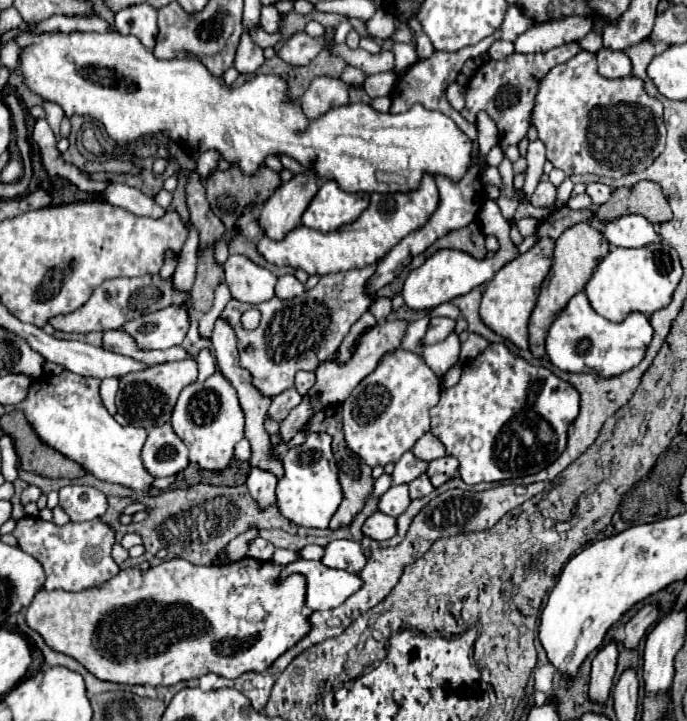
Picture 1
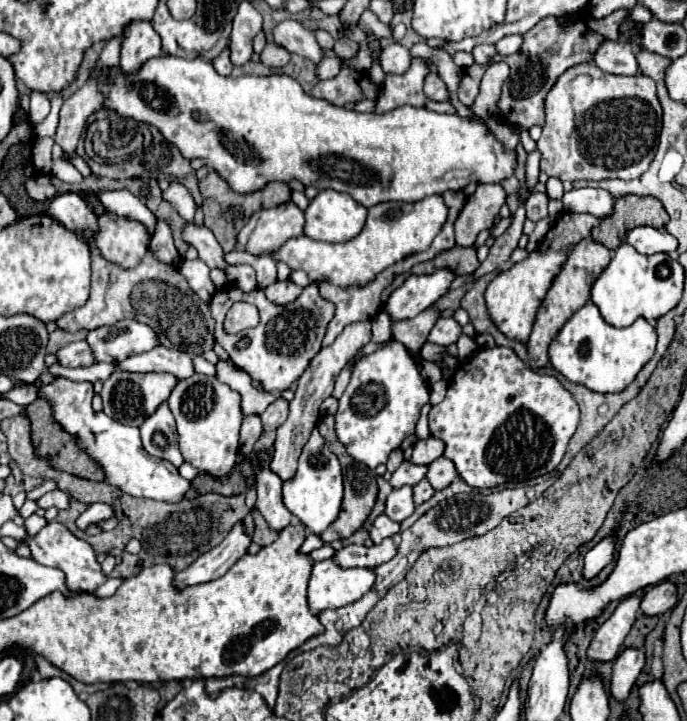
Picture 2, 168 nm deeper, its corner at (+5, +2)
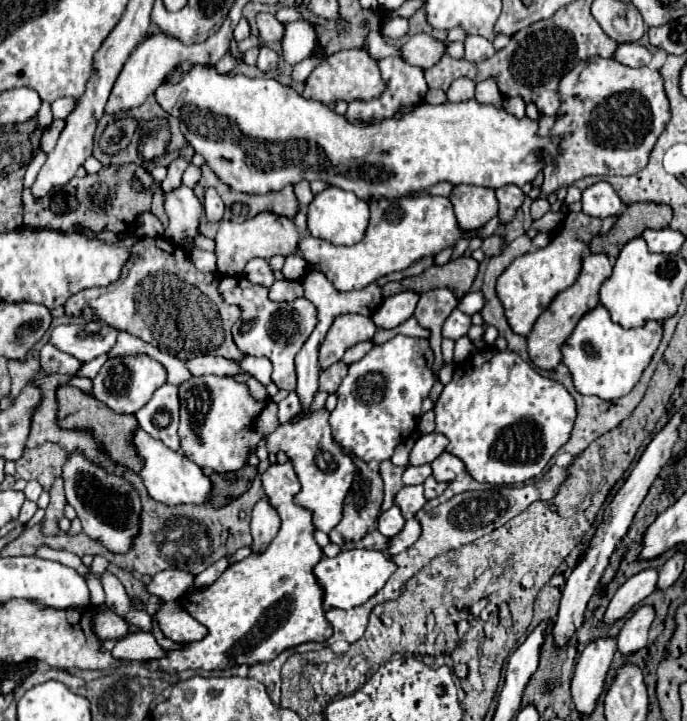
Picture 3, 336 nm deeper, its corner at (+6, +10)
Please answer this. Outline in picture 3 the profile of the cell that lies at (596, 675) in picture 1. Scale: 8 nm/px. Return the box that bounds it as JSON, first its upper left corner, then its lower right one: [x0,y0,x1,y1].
[605,567,659,623]

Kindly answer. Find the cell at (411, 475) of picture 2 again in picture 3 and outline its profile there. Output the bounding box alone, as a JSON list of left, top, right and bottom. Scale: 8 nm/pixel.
[403,465,431,485]

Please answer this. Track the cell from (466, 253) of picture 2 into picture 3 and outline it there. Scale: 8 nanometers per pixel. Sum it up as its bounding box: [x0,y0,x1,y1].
[383,257,479,299]

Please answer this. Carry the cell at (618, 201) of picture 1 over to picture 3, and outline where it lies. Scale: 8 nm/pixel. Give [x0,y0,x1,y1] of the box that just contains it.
[591,203,671,257]

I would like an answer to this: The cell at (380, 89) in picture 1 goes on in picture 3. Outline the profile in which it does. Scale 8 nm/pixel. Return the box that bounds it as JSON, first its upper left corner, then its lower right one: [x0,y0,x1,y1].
[367,31,401,59]

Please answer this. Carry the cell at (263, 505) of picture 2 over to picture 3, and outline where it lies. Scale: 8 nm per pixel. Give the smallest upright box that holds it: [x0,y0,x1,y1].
[251,497,281,553]

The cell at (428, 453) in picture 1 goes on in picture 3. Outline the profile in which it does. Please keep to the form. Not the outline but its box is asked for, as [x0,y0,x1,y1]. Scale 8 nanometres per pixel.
[409,433,449,465]

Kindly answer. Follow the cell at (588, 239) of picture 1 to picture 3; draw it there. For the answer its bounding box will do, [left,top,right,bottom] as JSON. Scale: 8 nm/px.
[527,255,613,371]

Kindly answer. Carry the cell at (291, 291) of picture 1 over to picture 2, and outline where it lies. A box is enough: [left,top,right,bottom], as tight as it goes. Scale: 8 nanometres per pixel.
[264,279,302,305]

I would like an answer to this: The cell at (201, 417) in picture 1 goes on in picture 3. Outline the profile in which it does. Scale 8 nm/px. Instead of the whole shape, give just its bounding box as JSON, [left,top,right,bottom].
[179,375,279,473]

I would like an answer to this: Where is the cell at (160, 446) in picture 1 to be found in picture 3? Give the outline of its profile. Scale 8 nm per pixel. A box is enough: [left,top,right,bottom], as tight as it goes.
[135,385,179,451]

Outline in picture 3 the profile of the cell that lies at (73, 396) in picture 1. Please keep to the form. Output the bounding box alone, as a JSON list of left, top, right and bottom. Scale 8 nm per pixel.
[133,429,213,507]

